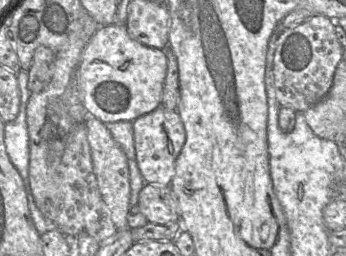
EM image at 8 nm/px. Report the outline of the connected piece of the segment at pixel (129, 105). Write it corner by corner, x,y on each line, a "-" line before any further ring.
125,24
101,25
84,48
78,67
78,87
82,103
88,115
104,123
134,121
161,105
166,72
165,50
148,47
133,39

